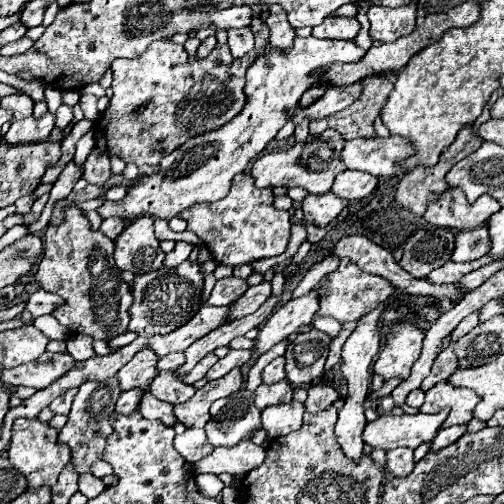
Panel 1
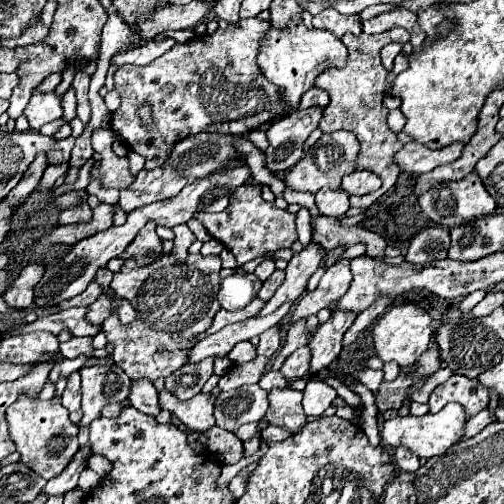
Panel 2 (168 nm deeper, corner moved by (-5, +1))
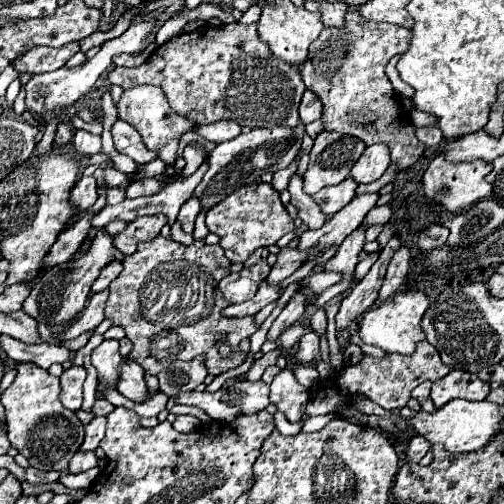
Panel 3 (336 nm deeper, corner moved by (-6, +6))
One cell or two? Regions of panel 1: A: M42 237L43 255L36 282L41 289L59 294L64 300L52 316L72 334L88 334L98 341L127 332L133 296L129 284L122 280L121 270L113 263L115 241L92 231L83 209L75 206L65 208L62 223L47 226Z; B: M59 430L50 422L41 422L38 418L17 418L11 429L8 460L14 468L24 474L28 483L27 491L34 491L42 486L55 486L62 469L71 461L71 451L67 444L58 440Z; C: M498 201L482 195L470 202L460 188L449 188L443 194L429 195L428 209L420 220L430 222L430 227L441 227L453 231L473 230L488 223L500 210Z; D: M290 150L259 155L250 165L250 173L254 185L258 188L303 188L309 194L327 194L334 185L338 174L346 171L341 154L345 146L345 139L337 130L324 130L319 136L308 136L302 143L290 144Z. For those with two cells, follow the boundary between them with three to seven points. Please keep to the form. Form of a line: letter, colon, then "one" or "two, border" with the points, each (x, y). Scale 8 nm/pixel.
A: one
B: one
C: one
D: one

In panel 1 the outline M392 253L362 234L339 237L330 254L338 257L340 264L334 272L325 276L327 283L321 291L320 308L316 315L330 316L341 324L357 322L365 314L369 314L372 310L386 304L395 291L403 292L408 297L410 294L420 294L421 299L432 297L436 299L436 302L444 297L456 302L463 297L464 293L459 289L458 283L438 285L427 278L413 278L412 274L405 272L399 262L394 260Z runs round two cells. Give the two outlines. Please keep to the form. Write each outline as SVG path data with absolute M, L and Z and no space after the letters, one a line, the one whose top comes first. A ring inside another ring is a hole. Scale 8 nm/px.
M353 234L339 237L338 242L336 242L330 254L335 255L338 257L338 259L344 258L352 260L352 262L358 265L358 267L364 270L364 272L386 278L386 280L395 286L396 291L403 292L408 297L410 297L410 294L420 294L420 296L422 296L421 299L432 297L436 299L436 302L439 302L441 298L444 297L456 302L456 300L459 300L461 297L463 297L464 293L461 289L459 289L458 283L438 285L432 283L427 278L413 278L412 274L405 272L400 266L399 262L394 260L392 253L392 251L388 250L387 248L383 248L383 246L380 246L379 244L375 244L375 242L372 242L370 238L367 238L362 234Z
M340 259L340 264L334 272L325 276L327 283L323 286L319 299L317 316L330 316L341 324L357 322L358 319L369 314L372 310L386 304L396 291L395 286L386 278L364 272L352 260Z

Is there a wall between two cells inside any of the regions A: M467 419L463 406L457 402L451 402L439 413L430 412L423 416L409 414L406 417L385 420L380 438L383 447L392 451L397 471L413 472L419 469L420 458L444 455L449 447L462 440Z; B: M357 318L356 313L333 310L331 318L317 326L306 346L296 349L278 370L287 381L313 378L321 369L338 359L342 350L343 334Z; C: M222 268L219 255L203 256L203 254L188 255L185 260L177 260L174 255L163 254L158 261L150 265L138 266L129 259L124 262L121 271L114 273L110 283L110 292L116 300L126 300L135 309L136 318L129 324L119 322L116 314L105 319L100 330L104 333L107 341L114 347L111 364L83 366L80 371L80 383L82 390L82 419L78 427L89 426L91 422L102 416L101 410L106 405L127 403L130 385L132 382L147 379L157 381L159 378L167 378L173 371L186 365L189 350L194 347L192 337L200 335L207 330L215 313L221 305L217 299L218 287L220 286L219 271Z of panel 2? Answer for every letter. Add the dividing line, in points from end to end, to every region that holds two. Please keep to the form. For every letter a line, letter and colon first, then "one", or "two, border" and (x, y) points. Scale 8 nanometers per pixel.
A: two, border (392, 451), (397, 446), (402, 445), (420, 457)
B: two, border (306, 345), (309, 352), (307, 376)
C: two, border (114, 361), (123, 371), (132, 381)

